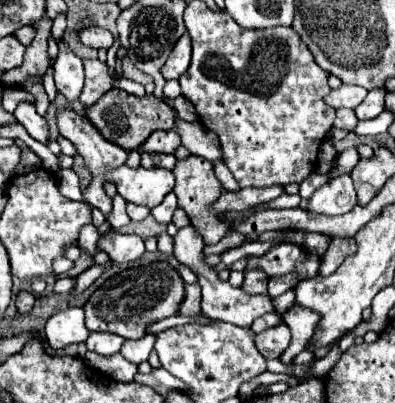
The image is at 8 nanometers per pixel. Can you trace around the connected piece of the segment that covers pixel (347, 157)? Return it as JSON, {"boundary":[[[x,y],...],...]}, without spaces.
{"boundary":[[[357,148],[343,150],[343,152],[339,154],[339,158],[337,158],[337,172],[339,172],[339,174],[349,174],[349,172],[355,168],[357,162],[359,162],[359,152],[357,152]]]}

